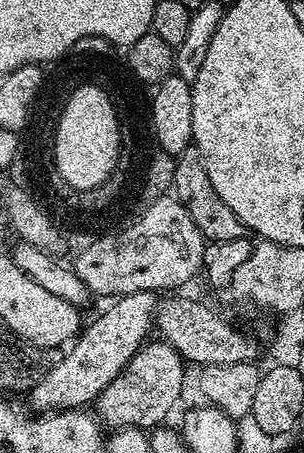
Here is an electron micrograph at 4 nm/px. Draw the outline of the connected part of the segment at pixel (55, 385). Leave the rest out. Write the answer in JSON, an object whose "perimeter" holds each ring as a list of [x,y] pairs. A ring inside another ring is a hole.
{"perimeter":[[[155,292],[126,294],[113,299],[109,303],[112,305],[97,320],[92,320],[89,324],[87,321],[83,325],[78,339],[67,349],[69,352],[65,351],[61,355],[60,361],[44,375],[42,382],[38,382],[32,387],[30,399],[32,399],[33,406],[36,407],[33,409],[40,414],[70,412],[83,409],[96,401],[102,394],[102,390],[106,390],[106,386],[110,386],[110,382],[114,382],[114,378],[118,378],[118,374],[122,374],[122,370],[128,365],[130,358],[134,358],[134,354],[140,349],[140,345],[149,339],[154,328],[154,313],[157,303],[158,296]]]}

